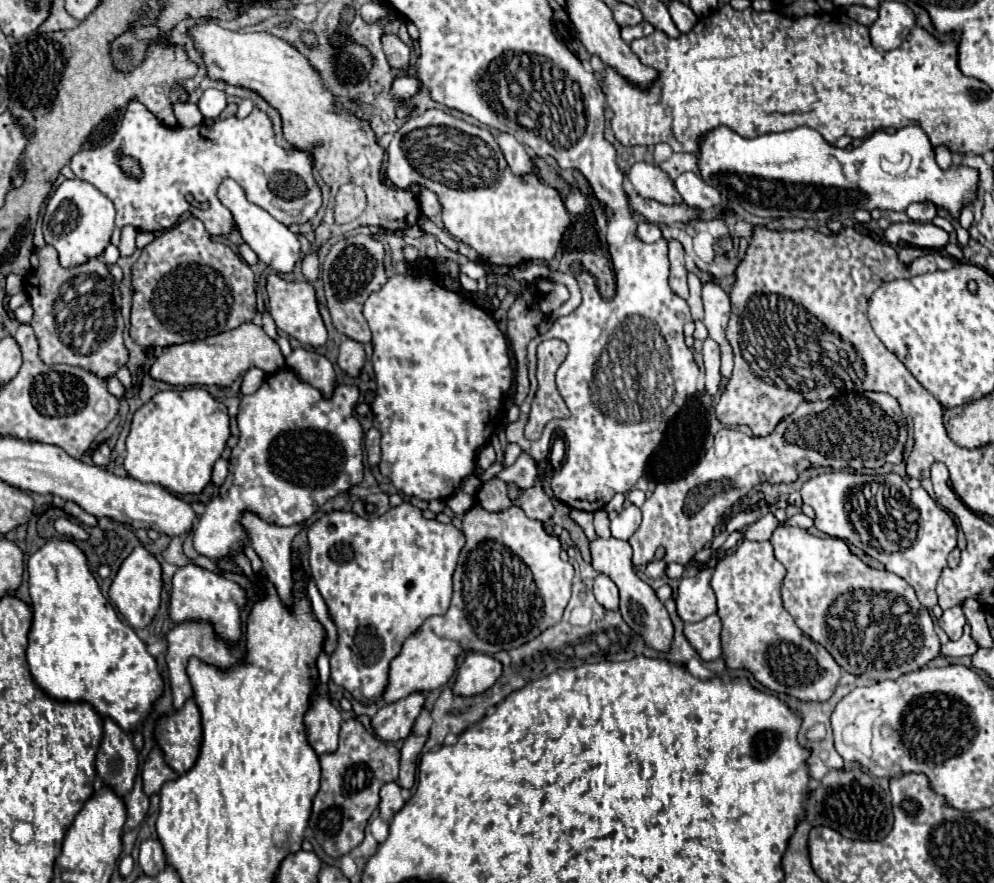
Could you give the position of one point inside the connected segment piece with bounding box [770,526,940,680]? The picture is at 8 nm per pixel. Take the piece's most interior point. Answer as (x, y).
(870, 620)

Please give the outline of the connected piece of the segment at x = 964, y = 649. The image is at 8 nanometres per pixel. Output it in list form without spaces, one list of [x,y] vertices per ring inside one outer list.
[[[966,624],[960,640],[948,642],[942,646],[942,656],[972,656],[976,650],[978,650],[978,644],[970,636],[970,625]]]

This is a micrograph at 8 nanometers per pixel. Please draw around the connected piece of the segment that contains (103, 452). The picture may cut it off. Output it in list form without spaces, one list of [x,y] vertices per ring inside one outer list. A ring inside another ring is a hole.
[[[104,442],[104,444],[100,444],[100,446],[94,450],[92,460],[94,460],[94,464],[96,464],[96,466],[108,466],[108,464],[110,464],[110,460],[112,460],[112,450],[108,448],[108,444],[106,444],[106,442]]]

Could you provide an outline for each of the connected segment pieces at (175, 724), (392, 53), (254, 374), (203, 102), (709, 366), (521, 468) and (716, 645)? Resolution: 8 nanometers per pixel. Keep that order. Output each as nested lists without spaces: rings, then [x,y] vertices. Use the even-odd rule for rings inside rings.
[[[192,698],[184,704],[182,710],[158,722],[156,740],[168,766],[178,774],[188,772],[196,764],[202,744],[202,726],[198,706]]]
[[[384,34],[382,36],[384,52],[394,70],[406,70],[410,66],[410,48],[394,34]]]
[[[256,368],[248,370],[242,378],[242,394],[254,394],[262,386],[264,378],[266,378],[266,374],[262,370],[256,370]]]
[[[214,88],[204,90],[198,100],[198,108],[206,120],[216,120],[220,116],[220,112],[226,108],[226,104],[228,104],[226,92],[214,90]]]
[[[712,338],[704,340],[704,364],[706,364],[706,392],[714,396],[720,388],[720,348]]]
[[[520,454],[516,464],[510,468],[500,470],[494,478],[500,478],[504,482],[516,482],[520,488],[532,488],[536,484],[538,466],[528,454]]]
[[[712,614],[700,622],[684,626],[684,634],[688,642],[700,654],[702,660],[716,660],[722,656],[720,630],[722,630],[722,622],[718,614]]]

